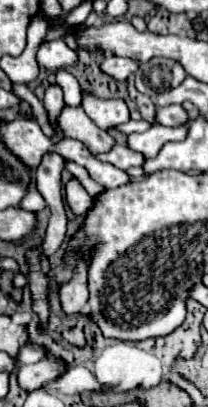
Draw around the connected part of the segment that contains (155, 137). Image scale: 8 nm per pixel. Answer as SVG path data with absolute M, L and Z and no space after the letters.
M186 122L184 126L152 126L150 130L146 130L144 134L130 134L128 136L128 146L136 152L142 152L146 158L156 158L156 154L160 152L160 148L166 142L180 142L188 136L188 128L190 122Z

